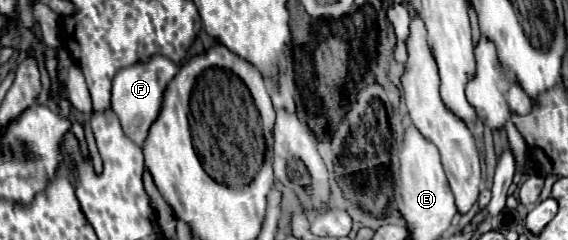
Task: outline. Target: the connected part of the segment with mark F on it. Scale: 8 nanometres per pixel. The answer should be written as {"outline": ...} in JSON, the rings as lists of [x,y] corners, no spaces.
{"outline":[[[154,55],[150,61],[136,63],[136,65],[126,67],[124,71],[118,71],[114,75],[114,79],[112,79],[112,103],[110,103],[110,109],[120,119],[120,125],[124,129],[124,133],[138,147],[144,143],[152,121],[158,117],[164,89],[170,83],[170,79],[176,75],[176,71],[178,71],[178,67],[170,59],[164,59],[164,55]]]}

